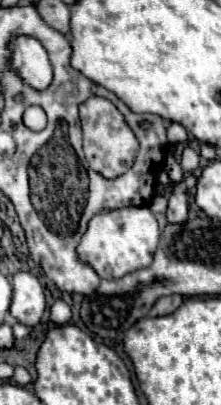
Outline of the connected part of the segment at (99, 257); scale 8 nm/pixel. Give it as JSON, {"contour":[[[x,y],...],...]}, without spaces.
{"contour":[[[128,207],[92,217],[78,249],[82,259],[96,269],[100,279],[116,279],[124,277],[124,273],[148,267],[152,263],[158,239],[160,239],[160,227],[152,211],[148,207]]]}

